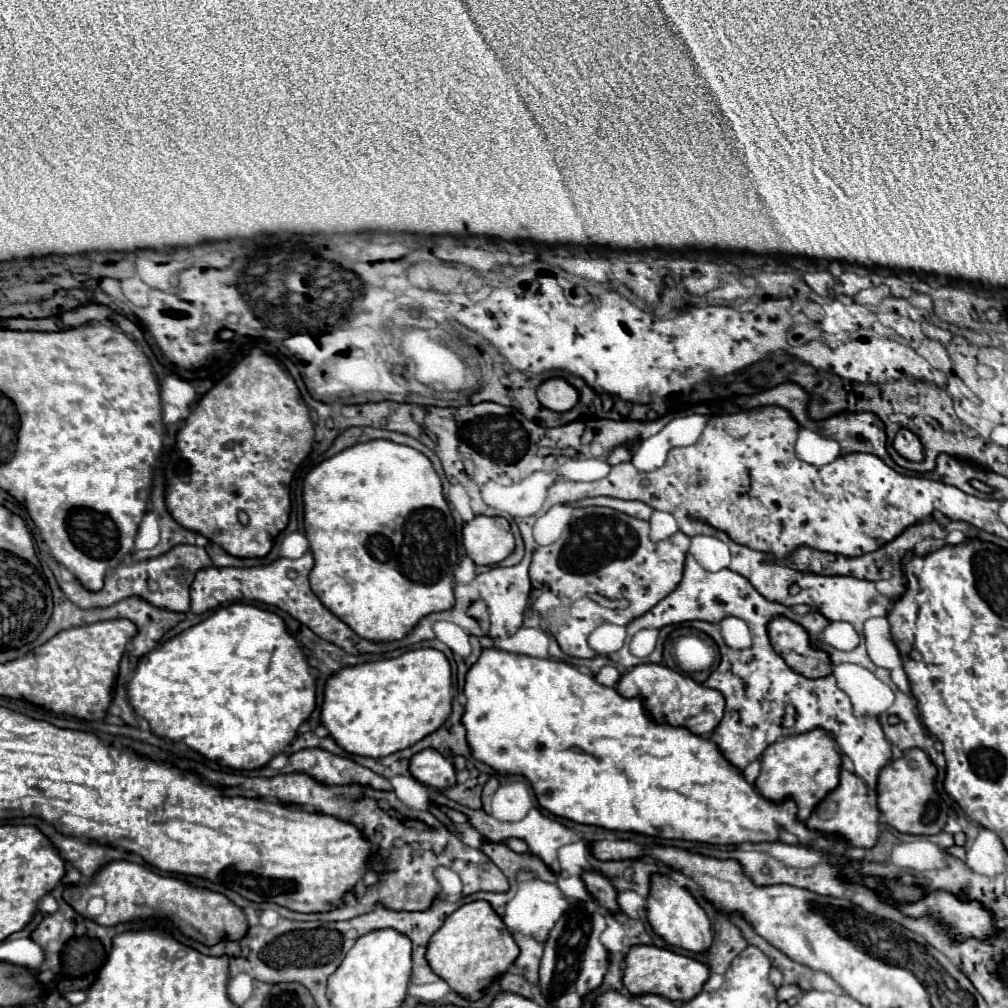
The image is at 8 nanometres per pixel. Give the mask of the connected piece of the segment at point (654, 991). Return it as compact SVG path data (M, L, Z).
M635 945L625 955L623 967L623 987L629 995L661 995L669 1001L691 1001L695 995L701 993L703 983L709 977L709 967L699 963L691 957L677 955L669 949L659 949L655 945Z

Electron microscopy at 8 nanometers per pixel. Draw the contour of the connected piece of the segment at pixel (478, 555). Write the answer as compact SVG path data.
M477 515L463 527L463 545L475 565L495 565L513 553L515 539L507 519Z

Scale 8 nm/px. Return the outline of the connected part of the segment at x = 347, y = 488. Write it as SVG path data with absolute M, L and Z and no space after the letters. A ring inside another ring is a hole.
M387 439L353 445L307 473L303 481L303 505L305 537L309 539L315 557L311 589L333 615L339 615L339 619L343 619L357 635L363 635L363 639L375 643L399 641L403 635L411 633L411 627L415 627L421 617L435 611L447 611L455 605L455 523L433 463L417 449Z

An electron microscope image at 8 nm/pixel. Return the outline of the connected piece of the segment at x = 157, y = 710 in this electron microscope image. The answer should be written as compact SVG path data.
M233 603L229 607L221 607L219 611L215 611L211 617L207 617L205 621L201 621L199 625L179 633L177 637L173 637L171 641L163 643L161 647L157 647L155 651L147 653L145 657L139 659L139 665L135 669L133 679L129 681L127 687L127 695L129 695L129 703L133 705L135 713L139 717L145 717L151 725L151 731L159 737L167 737L173 741L185 741L185 745L189 745L191 749L195 749L197 753L205 755L211 761L217 761L223 767L231 767L231 769L243 769L243 771L253 771L253 769L261 769L265 767L275 755L283 753L291 741L297 737L299 727L309 719L309 715L315 709L315 679L311 675L311 667L307 663L307 657L301 649L301 645L297 643L297 639L287 631L285 621L273 613L273 611L265 611L259 609L255 605L243 605L243 603Z

